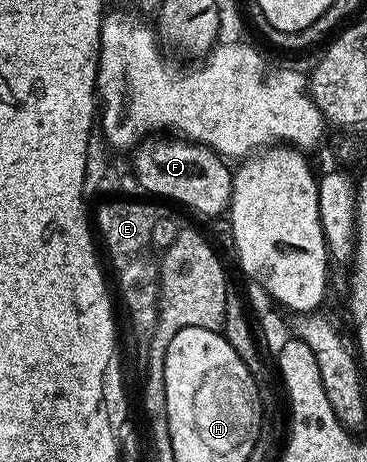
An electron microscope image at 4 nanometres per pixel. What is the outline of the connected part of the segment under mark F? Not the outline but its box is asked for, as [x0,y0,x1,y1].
[134,137,232,215]

